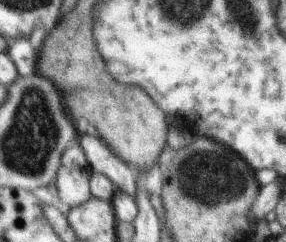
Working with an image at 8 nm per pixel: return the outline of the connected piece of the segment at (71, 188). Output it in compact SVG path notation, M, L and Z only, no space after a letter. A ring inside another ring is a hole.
M79 142L64 152L62 164L57 181L59 197L71 208L86 203L92 196L89 190L92 169Z

